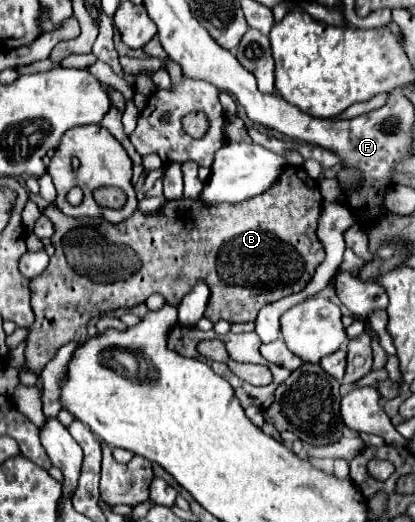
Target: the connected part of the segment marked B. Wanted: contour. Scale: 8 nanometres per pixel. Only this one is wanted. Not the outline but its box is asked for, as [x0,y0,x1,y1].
[25,166,325,374]

